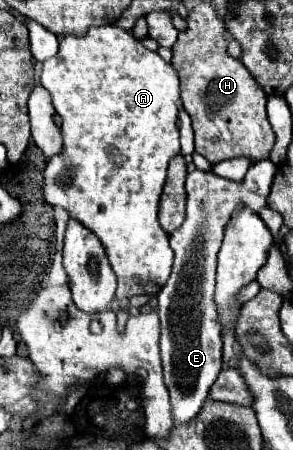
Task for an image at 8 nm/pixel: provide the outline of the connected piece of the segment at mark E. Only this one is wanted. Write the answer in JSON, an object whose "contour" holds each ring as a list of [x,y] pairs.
{"contour":[[[261,160],[251,164],[243,182],[231,182],[215,176],[213,172],[201,172],[201,170],[193,170],[187,176],[187,182],[185,182],[187,216],[185,216],[185,222],[169,236],[171,248],[175,252],[173,272],[167,284],[157,294],[157,300],[159,300],[157,314],[161,318],[163,378],[171,396],[171,414],[173,414],[175,426],[185,426],[199,414],[199,410],[203,408],[209,396],[211,384],[217,380],[221,372],[221,328],[217,322],[217,308],[213,306],[213,290],[215,290],[215,262],[217,262],[217,252],[221,248],[221,240],[223,240],[223,228],[239,206],[249,206],[253,212],[259,212],[265,206],[275,170],[277,168],[271,160]]]}

